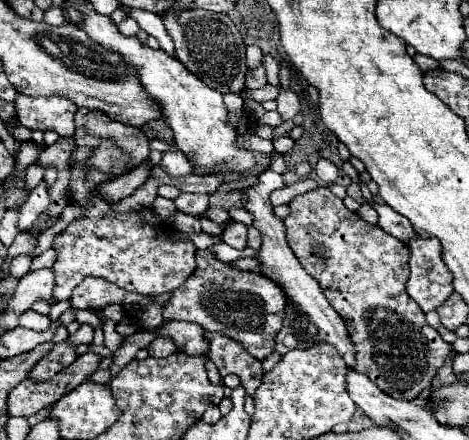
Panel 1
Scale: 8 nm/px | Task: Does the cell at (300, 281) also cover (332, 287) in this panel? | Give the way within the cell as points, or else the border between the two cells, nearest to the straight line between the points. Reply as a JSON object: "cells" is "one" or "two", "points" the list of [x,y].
{"cells":"two","points":[[288,244],[297,260],[301,263],[301,266],[317,280],[329,304],[341,315],[345,324],[347,324]]}

